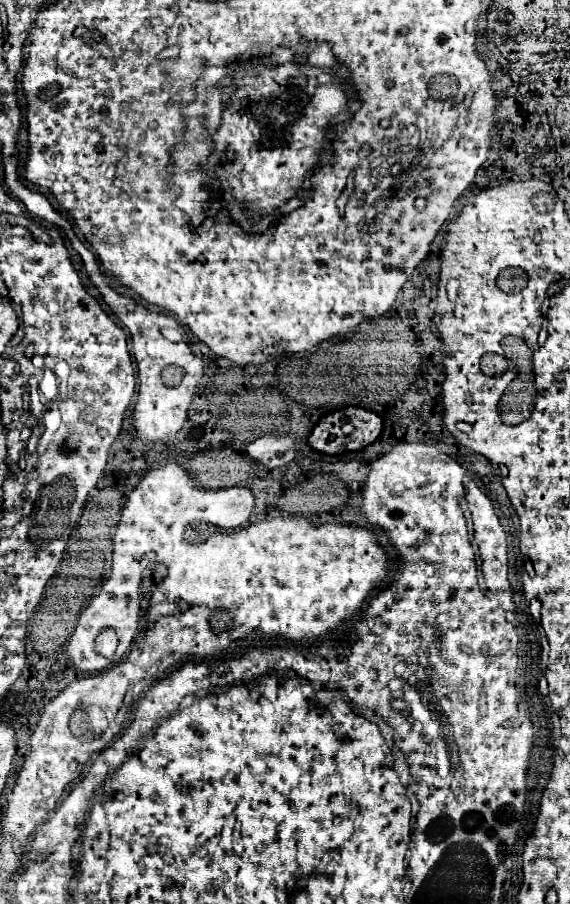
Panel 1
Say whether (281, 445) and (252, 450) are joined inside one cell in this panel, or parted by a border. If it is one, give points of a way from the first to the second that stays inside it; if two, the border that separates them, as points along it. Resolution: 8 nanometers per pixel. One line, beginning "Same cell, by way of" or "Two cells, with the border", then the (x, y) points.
Same cell, by way of (267, 448)

